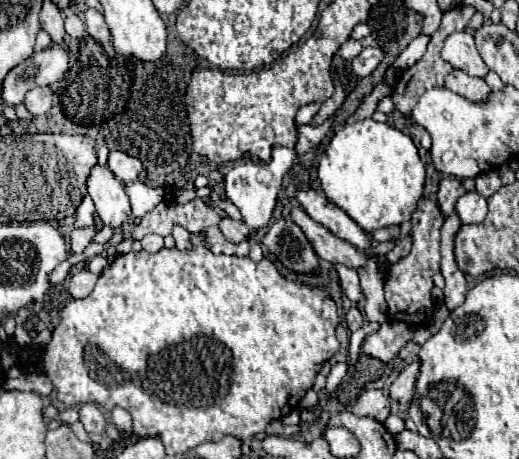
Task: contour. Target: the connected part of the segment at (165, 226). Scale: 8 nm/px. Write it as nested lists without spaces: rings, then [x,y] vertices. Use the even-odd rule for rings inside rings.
[[[200,198],[188,202],[188,204],[178,204],[174,200],[164,200],[162,204],[158,204],[152,212],[148,212],[142,222],[134,228],[134,234],[132,238],[123,239],[120,244],[117,245],[116,250],[119,254],[126,254],[132,250],[132,240],[142,240],[146,234],[160,234],[160,236],[168,236],[172,232],[172,226],[174,224],[180,224],[184,226],[188,232],[204,232],[206,234],[206,246],[214,252],[214,254],[220,254],[220,252],[226,252],[226,254],[236,254],[236,256],[248,256],[250,252],[250,244],[248,242],[242,242],[242,244],[230,244],[224,240],[220,228],[218,228],[218,222],[220,222],[222,214],[214,208],[210,208],[208,204],[204,204]]]

